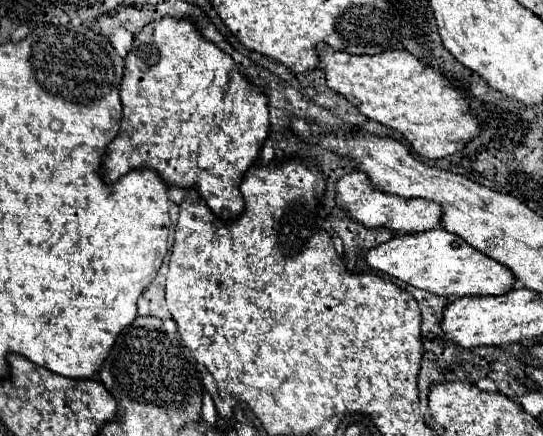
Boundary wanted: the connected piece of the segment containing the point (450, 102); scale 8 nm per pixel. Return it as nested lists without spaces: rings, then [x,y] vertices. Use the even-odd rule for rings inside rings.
[[[317,45],[317,57],[323,63],[327,87],[343,95],[365,117],[399,131],[415,153],[427,159],[441,159],[465,147],[479,133],[479,121],[467,101],[441,71],[429,69],[417,57],[403,51],[385,51],[381,55],[349,55]]]

